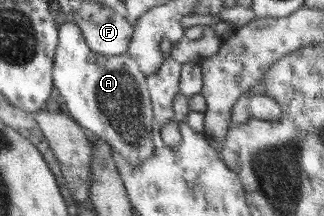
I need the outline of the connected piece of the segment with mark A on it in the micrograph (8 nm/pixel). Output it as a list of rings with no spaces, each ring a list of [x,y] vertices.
[[[72,21],[59,27],[58,45],[53,61],[52,81],[59,90],[65,112],[92,137],[110,144],[113,152],[118,153],[130,166],[140,166],[152,154],[155,143],[152,139],[153,111],[150,94],[146,85],[146,74],[127,54],[105,56],[93,52],[85,42],[81,29]]]

